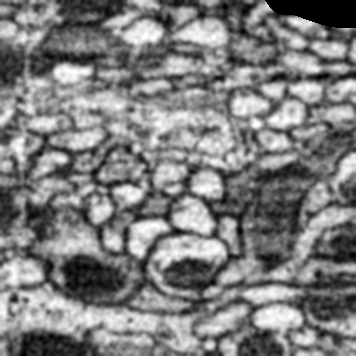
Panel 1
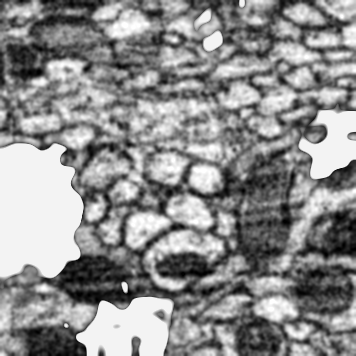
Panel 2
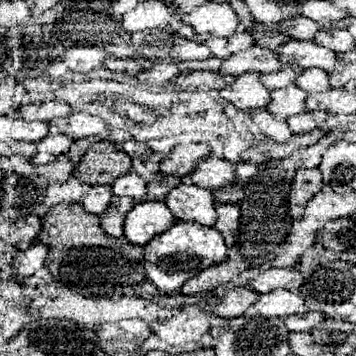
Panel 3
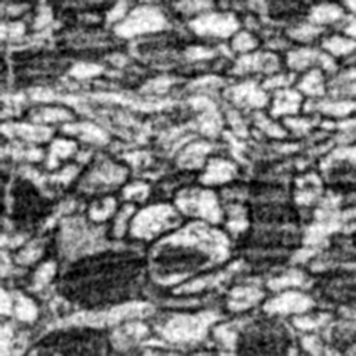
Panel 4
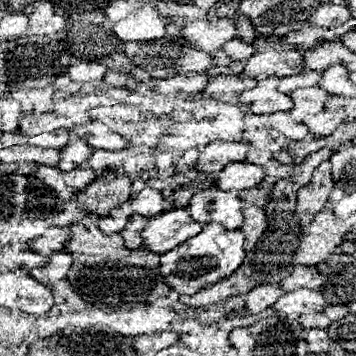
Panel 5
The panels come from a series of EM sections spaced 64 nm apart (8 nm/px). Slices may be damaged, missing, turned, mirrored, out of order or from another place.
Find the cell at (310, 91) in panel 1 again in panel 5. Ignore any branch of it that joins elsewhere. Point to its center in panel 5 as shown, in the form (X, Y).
(336, 79)

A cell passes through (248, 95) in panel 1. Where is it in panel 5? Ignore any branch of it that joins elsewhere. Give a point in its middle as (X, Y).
(264, 99)

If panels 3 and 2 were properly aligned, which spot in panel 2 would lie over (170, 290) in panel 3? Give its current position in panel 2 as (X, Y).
(176, 294)

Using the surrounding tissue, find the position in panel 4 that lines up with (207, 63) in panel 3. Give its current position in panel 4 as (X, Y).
(202, 67)

